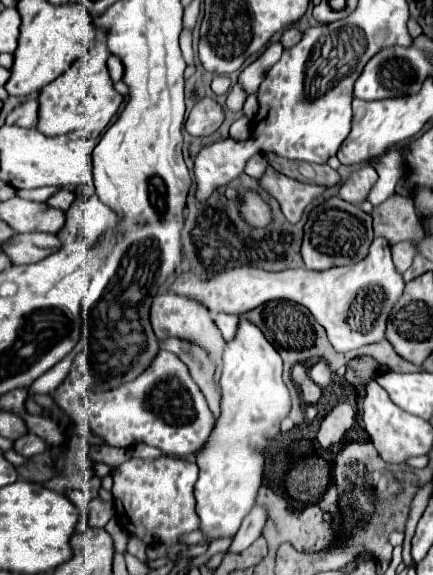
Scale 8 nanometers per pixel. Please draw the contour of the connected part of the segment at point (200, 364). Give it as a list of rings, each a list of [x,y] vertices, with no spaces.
[[[169,337],[169,339],[159,341],[159,347],[175,353],[187,365],[193,381],[201,387],[201,393],[205,395],[207,405],[209,405],[209,409],[211,409],[211,413],[213,413],[213,417],[217,421],[219,413],[221,413],[221,409],[219,409],[221,389],[215,383],[217,365],[209,357],[209,353],[203,347],[199,347],[197,343],[191,343],[191,341],[185,341],[185,339],[177,339],[177,337]]]

